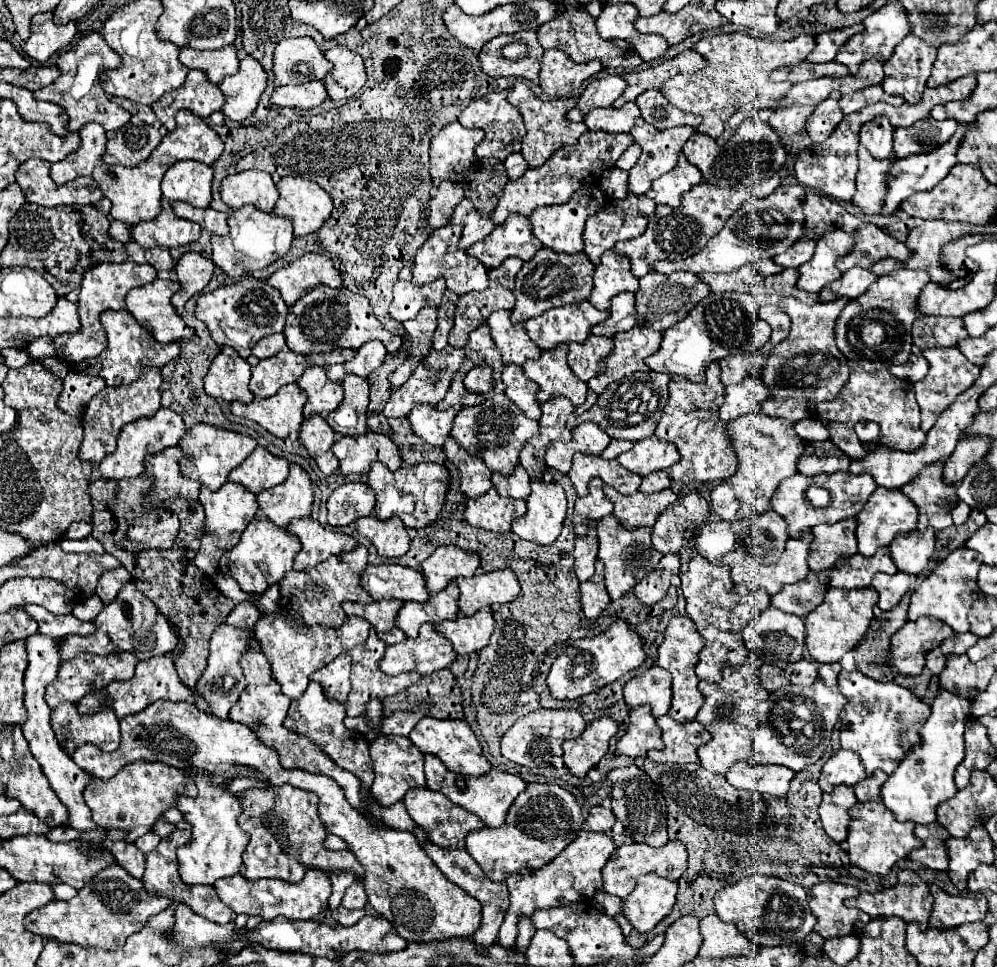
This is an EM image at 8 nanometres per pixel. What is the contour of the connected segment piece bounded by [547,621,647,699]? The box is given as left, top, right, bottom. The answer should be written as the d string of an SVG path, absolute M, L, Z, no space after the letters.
M615 621L607 631L591 637L573 641L565 653L551 665L551 673L547 677L547 685L557 699L577 699L587 693L595 693L597 689L613 683L621 675L637 669L647 659L643 651L641 637L629 629L627 621Z

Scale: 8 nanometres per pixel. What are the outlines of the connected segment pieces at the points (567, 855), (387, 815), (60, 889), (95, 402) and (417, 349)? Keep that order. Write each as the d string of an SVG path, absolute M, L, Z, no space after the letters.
M579 831L577 837L545 867L541 869L519 869L519 873L511 873L507 877L509 889L509 909L505 913L505 921L499 929L497 943L505 949L513 949L517 937L517 923L521 917L531 917L537 909L561 907L575 901L593 901L595 893L603 887L601 869L607 863L609 855L615 851L615 841L609 833L595 831Z
M369 795L369 803L371 803L371 813L373 817L381 819L385 825L389 825L391 829L401 829L401 831L413 831L415 821L409 817L403 801L391 805L391 807L379 807L377 801L373 801L373 797Z
M56 884L52 886L56 899L68 901L72 899L76 894L77 890L67 884Z
M147 367L147 369L141 369L141 375L137 377L137 381L133 381L129 385L121 385L121 387L105 387L103 391L99 391L87 403L87 407L81 415L85 435L83 435L83 443L79 449L79 457L83 461L99 463L105 455L113 453L117 435L127 423L133 423L141 417L151 417L159 411L159 407L161 407L161 389L159 387L161 387L161 369Z
M435 307L421 309L417 313L417 317L403 323L403 327L411 337L409 357L415 357L415 359L423 361L427 357L429 349L431 349L431 343L433 343L433 331L437 327L437 309Z

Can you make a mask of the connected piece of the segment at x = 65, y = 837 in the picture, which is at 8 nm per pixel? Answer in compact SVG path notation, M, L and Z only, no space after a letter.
M58 826L51 828L47 833L47 838L53 842L69 842L79 839L81 832L69 826Z

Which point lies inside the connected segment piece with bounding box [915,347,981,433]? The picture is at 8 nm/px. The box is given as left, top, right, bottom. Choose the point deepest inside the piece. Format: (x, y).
(950, 373)

